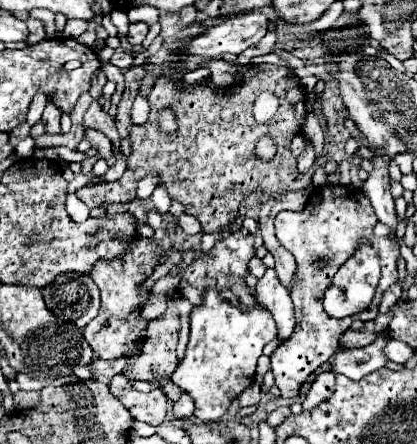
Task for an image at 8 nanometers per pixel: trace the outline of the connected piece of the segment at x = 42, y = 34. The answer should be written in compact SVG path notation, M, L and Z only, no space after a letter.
M29 18L27 20L27 28L29 28L29 38L25 40L27 44L37 44L37 42L41 42L41 40L47 38L47 32L45 32L45 26L43 26L41 20Z

